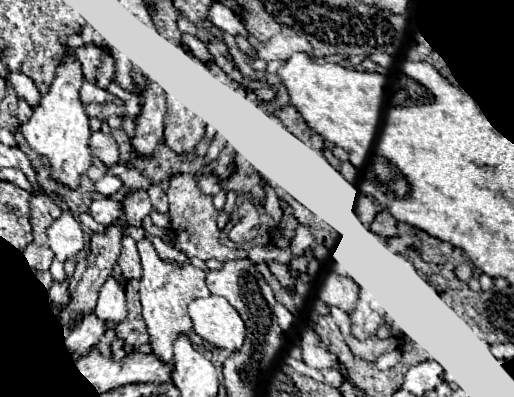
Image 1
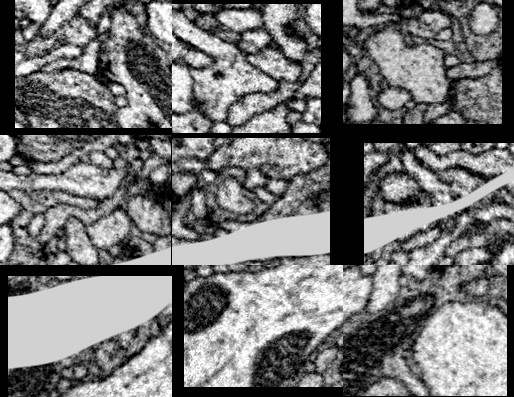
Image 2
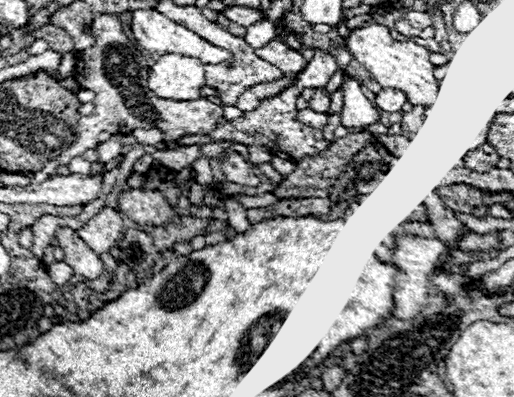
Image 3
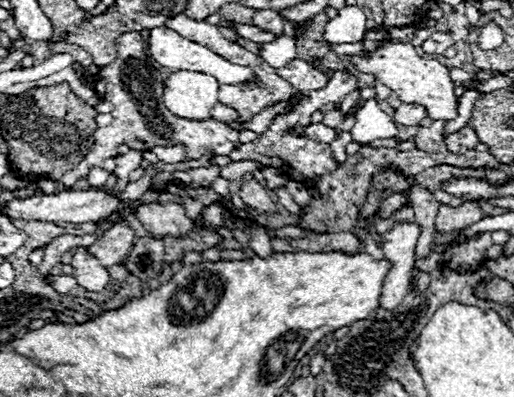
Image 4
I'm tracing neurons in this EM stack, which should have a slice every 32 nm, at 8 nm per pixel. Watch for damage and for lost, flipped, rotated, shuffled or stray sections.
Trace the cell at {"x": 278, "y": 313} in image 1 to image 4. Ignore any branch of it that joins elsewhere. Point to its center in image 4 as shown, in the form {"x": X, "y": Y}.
{"x": 168, "y": 154}

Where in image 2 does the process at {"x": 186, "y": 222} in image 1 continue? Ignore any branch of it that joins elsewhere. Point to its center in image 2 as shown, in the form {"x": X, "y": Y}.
{"x": 275, "y": 146}

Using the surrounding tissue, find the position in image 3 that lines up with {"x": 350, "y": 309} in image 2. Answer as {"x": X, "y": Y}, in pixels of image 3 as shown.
{"x": 374, "y": 307}

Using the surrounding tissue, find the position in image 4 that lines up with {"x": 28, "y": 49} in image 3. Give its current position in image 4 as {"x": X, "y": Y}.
{"x": 51, "y": 65}

